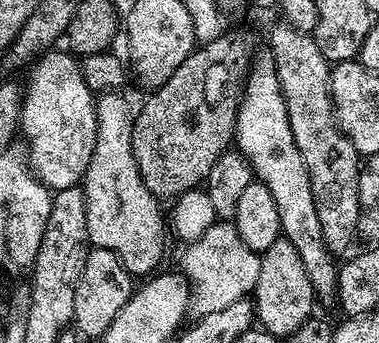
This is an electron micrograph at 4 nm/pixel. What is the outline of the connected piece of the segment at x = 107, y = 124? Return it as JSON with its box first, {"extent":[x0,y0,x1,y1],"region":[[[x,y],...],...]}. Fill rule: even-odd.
{"extent":[80,90,168,278],"region":[[[118,90],[101,93],[95,99],[96,144],[88,170],[80,185],[86,199],[88,238],[91,245],[112,250],[130,272],[131,277],[146,278],[159,267],[166,248],[168,224],[162,221],[162,208],[157,196],[149,192],[137,168],[132,150],[132,130],[135,113]]]}

